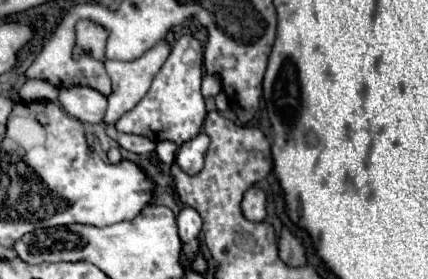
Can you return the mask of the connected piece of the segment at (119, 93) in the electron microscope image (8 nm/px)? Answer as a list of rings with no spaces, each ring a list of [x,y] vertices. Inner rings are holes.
[[[158,42],[158,46],[150,48],[134,62],[112,64],[112,60],[106,58],[104,66],[112,80],[112,94],[108,96],[108,110],[104,116],[106,124],[116,124],[122,114],[130,112],[142,100],[168,54],[170,46],[166,42]]]

